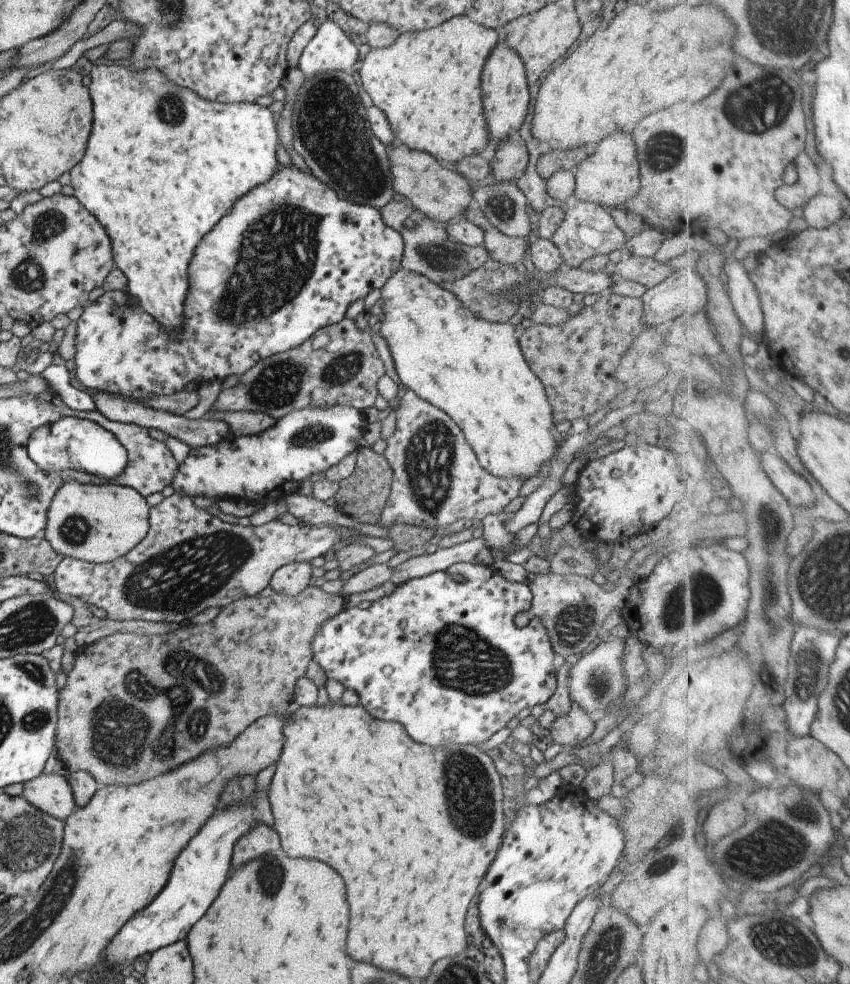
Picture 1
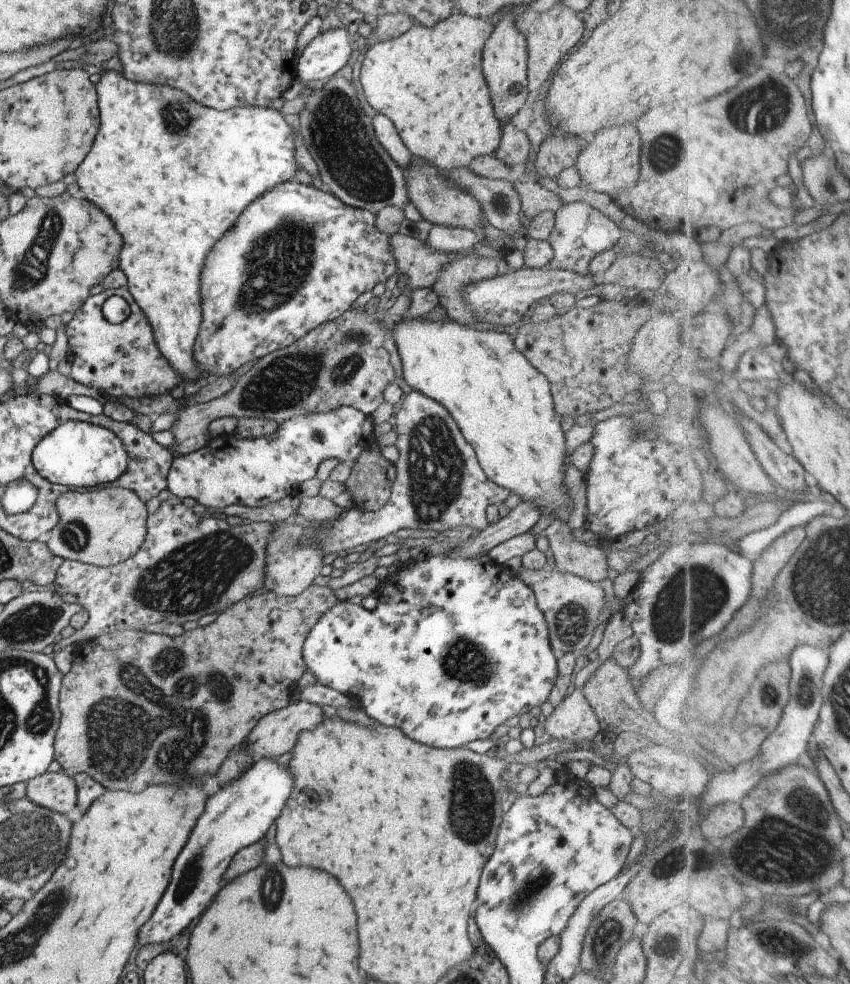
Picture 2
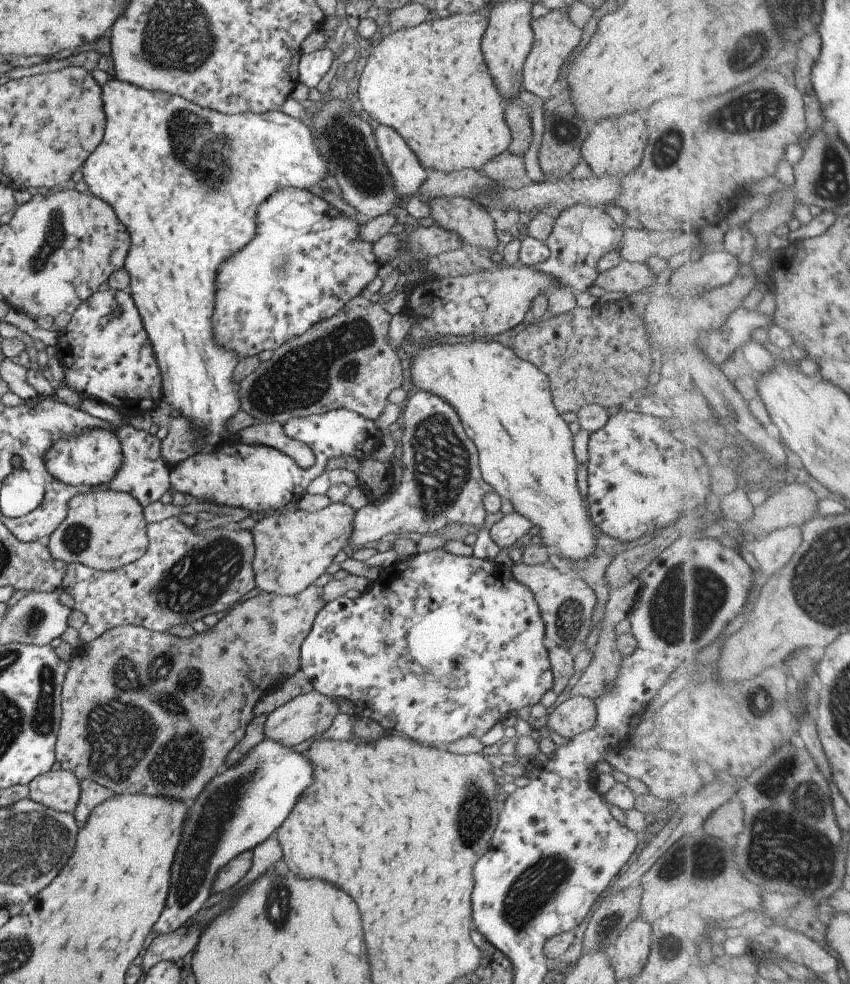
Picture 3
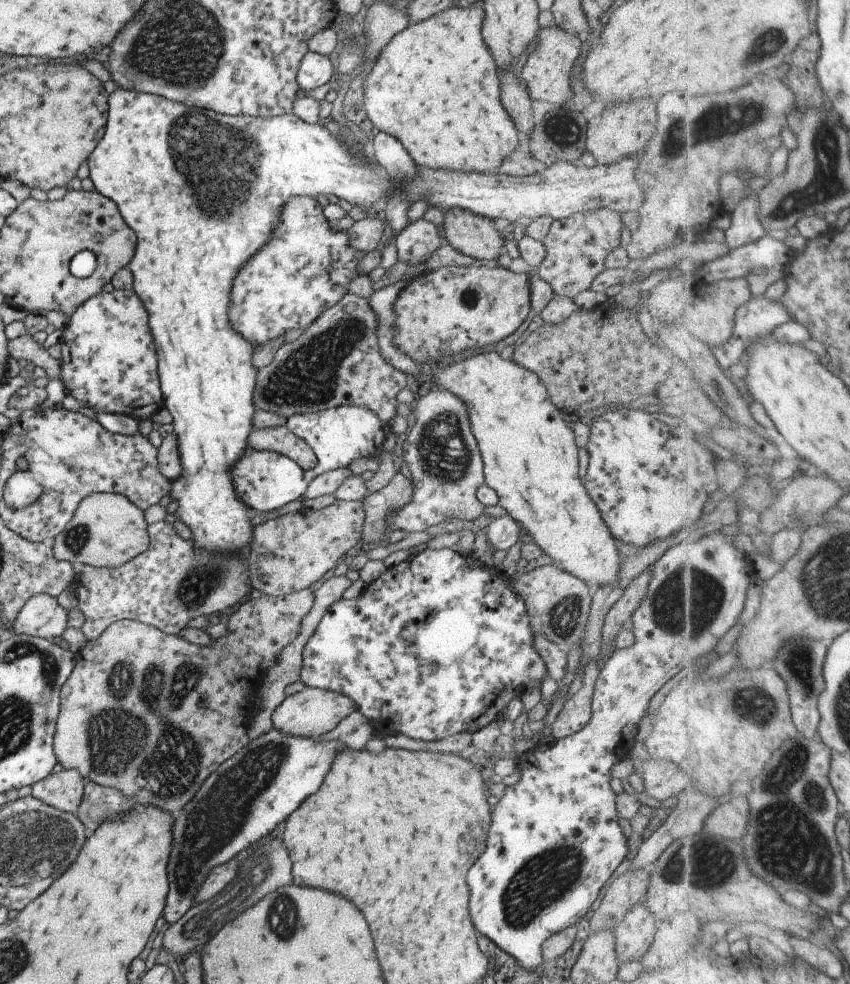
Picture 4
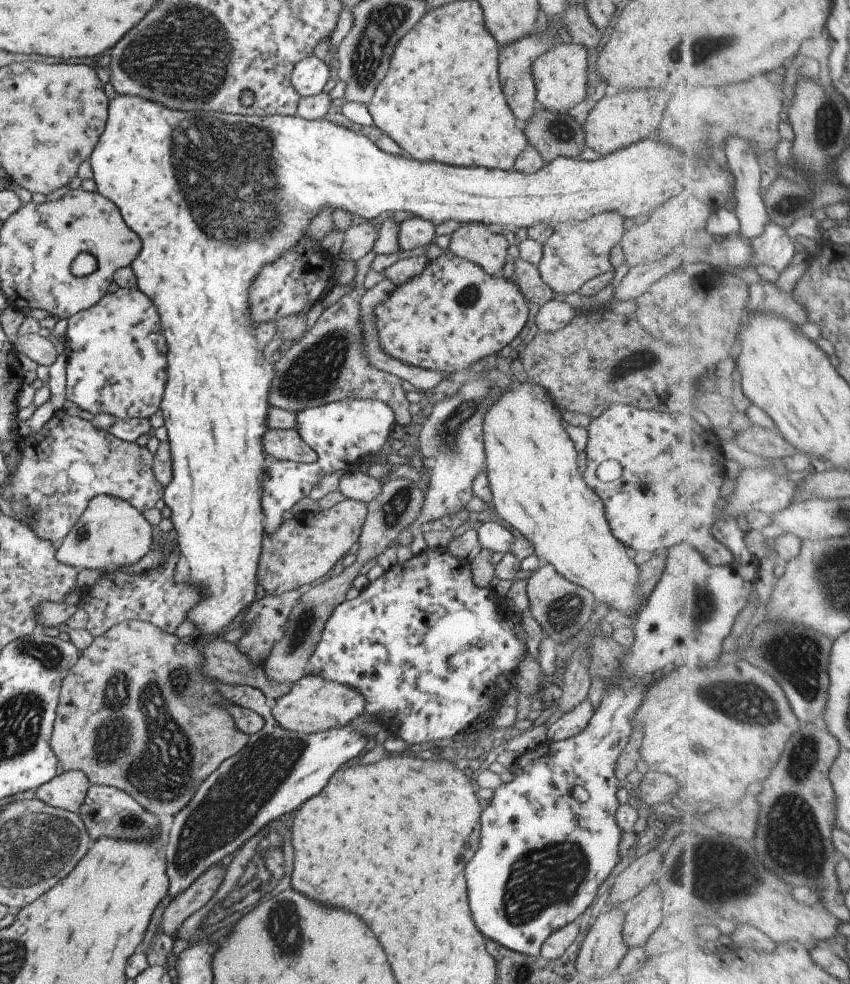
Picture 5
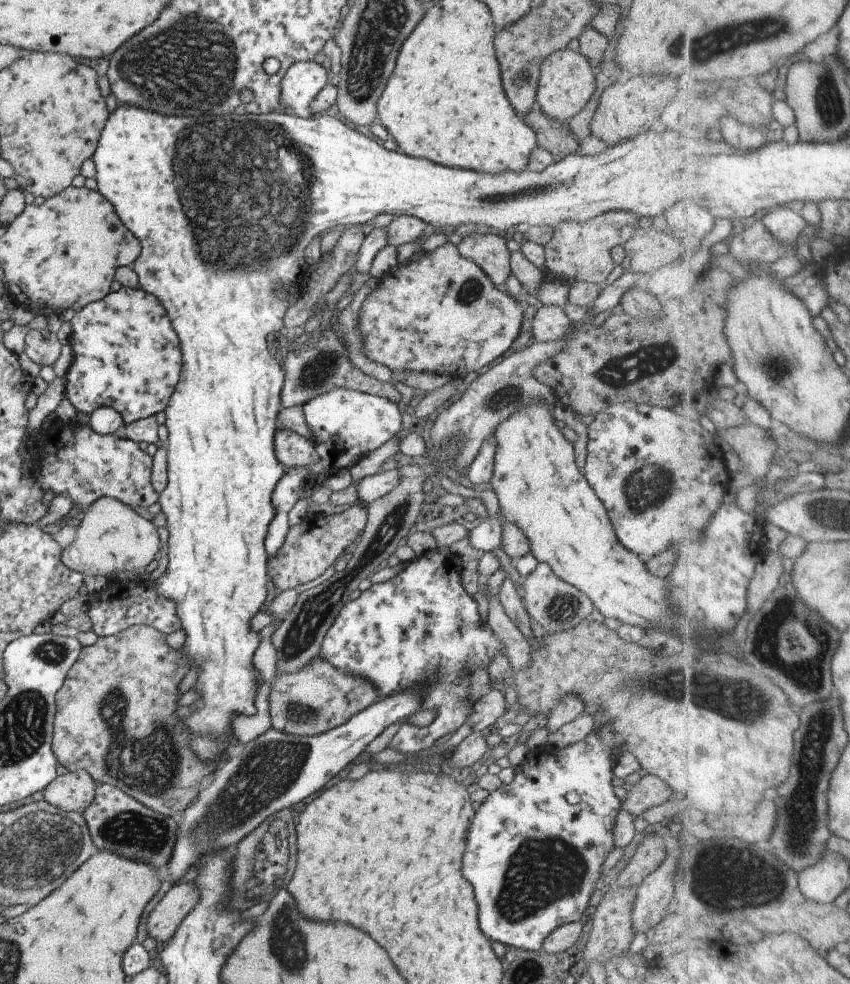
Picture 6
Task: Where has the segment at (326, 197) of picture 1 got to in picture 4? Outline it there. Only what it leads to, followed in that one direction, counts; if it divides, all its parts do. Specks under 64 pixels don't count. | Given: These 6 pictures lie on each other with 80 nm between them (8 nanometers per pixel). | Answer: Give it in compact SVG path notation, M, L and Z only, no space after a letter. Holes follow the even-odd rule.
M297 195L285 199L278 208L278 221L274 222L270 239L239 267L232 278L228 290L228 325L253 347L261 346L291 328L309 326L322 312L337 304L347 294L351 280L363 275L364 252L350 245L346 230L331 229L321 211L322 206L311 197ZM113 289L111 292L101 292L90 299L85 300L80 304L74 313L69 317L69 321L62 328L60 340L65 344L65 352L67 356L63 358L63 354L59 358L60 362L60 377L64 384L65 392L71 394L75 400L79 400L84 406L95 411L105 411L108 413L118 414L119 417L125 415L136 418L138 421L147 419L151 414L162 408L162 394L160 393L160 384L158 381L158 372L156 367L156 354L150 335L150 330L147 322L147 313L143 310L143 305L131 290Z

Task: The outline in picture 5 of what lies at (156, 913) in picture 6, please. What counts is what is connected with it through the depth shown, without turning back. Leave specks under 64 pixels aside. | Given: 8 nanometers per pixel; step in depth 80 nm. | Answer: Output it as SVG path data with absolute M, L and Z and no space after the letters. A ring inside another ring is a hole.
M213 865L210 866L199 878L195 879L184 891L176 897L171 897L167 908L165 908L159 926L163 927L163 933L176 938L176 928L197 908L201 908L211 894L215 892L224 879L226 868Z

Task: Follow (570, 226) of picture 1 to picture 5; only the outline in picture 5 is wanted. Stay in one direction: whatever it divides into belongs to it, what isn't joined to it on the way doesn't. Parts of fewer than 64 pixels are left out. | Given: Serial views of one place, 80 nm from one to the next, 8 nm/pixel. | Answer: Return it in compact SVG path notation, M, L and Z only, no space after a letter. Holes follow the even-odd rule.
M613 211L597 213L582 221L563 221L549 227L541 244L540 261L536 264L541 280L555 294L577 293L586 280L611 269L608 254L624 232L622 216Z

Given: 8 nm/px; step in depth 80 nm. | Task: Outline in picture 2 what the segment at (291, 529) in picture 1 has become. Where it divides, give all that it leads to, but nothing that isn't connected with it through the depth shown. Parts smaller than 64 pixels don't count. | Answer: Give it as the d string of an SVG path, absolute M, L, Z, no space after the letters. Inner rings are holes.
M410 391L407 395L402 395L393 415L391 421L395 425L396 432L394 446L398 456L393 463L396 475L389 498L370 513L352 508L346 512L345 516L335 518L334 525L331 521L327 521L324 527L321 523L318 526L318 533L315 533L310 540L317 549L322 551L323 555L332 552L343 554L350 550L362 549L367 542L381 544L390 540L393 533L401 528L443 532L446 529L459 528L459 525L468 525L480 531L488 525L485 520L485 508L503 504L505 498L511 494L509 490L503 490L483 474L473 449L463 438L447 409L444 409L438 402ZM175 495L159 502L159 507L146 518L146 535L138 551L124 561L108 567L96 567L79 561L62 559L52 580L55 594L69 593L88 612L87 622L71 636L56 640L48 649L56 652L75 643L87 642L103 633L121 629L142 630L142 626L163 622L183 624L204 614L220 613L243 597L264 586L266 547L276 528L274 522L229 525L225 519L199 516L185 507Z

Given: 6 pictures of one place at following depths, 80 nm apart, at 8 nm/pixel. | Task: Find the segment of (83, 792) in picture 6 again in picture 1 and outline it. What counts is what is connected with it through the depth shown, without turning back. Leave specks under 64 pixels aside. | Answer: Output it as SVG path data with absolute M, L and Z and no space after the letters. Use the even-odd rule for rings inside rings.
M41 774L23 783L20 798L61 821L73 812L75 806L71 786L64 775Z

